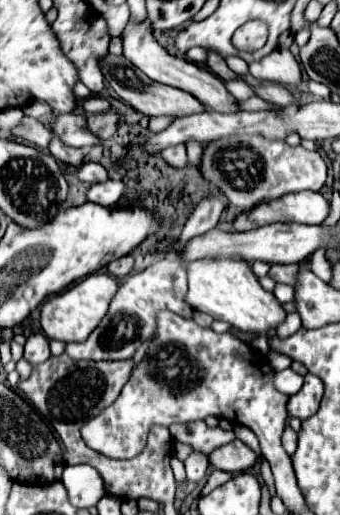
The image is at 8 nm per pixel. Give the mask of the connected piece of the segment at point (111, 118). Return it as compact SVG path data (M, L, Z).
M108 110L108 112L102 112L102 114L92 114L92 116L86 118L86 124L88 124L88 130L94 136L98 136L100 140L106 140L118 128L118 114L114 110Z

